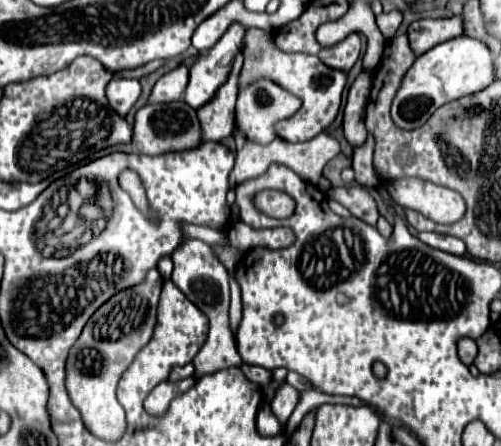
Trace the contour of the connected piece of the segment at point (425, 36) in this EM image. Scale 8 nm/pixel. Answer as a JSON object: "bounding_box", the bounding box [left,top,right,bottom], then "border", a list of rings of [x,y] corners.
{"bounding_box":[407,16,463,56],"border":[[[453,16],[447,20],[415,20],[411,22],[407,36],[409,36],[409,46],[415,52],[415,56],[421,56],[429,48],[457,38],[463,34],[463,20],[461,16]]]}

